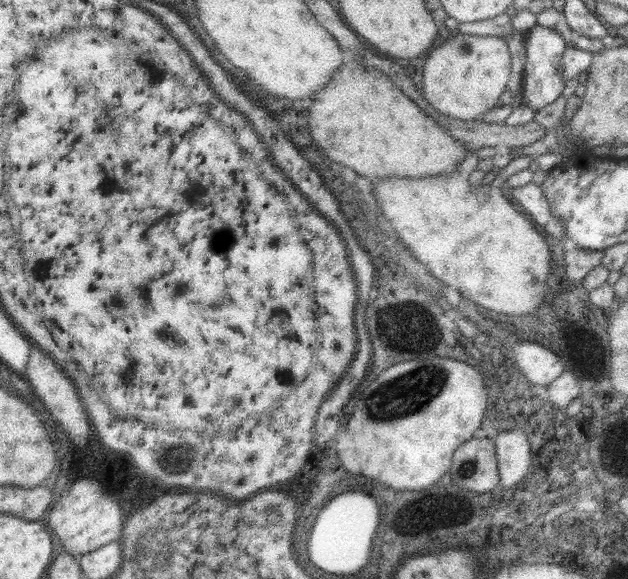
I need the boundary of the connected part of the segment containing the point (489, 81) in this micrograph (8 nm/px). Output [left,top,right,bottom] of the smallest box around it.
[423,30,511,121]

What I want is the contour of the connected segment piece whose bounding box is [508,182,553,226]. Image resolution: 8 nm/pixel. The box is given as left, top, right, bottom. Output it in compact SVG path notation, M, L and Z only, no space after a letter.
M530 182L520 188L512 188L508 193L516 207L528 214L532 223L545 226L552 218L552 212L547 199L544 197L542 187Z

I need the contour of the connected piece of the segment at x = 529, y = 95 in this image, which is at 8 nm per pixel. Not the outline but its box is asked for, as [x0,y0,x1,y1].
[522,25,567,113]

